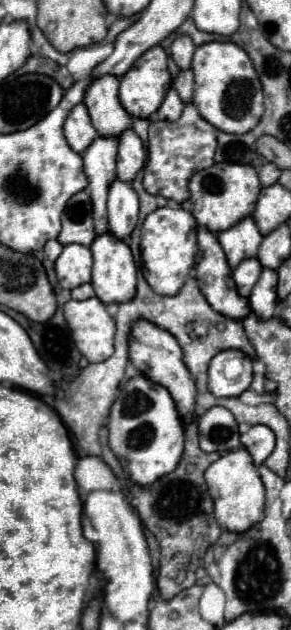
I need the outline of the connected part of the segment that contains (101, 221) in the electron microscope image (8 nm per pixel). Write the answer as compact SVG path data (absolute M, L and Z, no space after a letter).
M95 138L95 142L81 154L85 162L85 176L89 180L89 194L93 202L95 232L107 232L107 186L115 180L117 138Z

